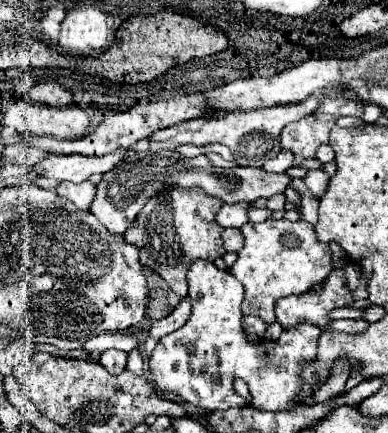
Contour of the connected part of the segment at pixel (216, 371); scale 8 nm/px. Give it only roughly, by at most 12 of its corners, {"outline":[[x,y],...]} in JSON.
{"outline":[[195,260],[193,314],[157,342],[155,388],[225,410],[247,382],[257,410],[287,412],[317,360],[321,328],[253,342],[243,288]]}

